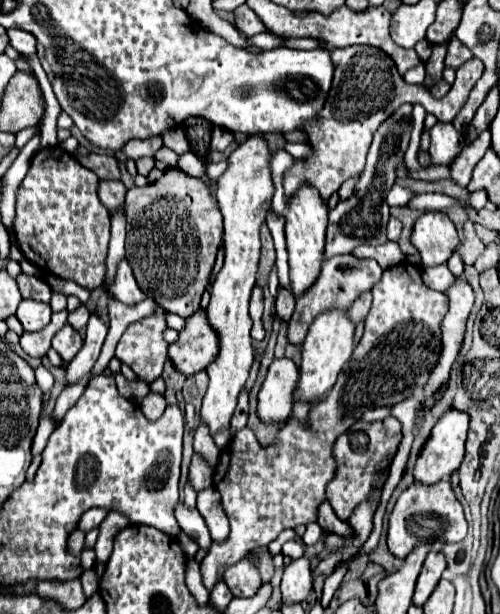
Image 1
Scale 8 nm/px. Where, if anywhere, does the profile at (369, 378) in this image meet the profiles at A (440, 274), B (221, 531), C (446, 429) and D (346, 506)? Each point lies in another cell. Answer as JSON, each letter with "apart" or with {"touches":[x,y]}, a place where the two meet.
{"A":{"touches":[428,285]},"B":{"touches":[225,513]},"C":"apart","D":{"touches":[334,458]}}

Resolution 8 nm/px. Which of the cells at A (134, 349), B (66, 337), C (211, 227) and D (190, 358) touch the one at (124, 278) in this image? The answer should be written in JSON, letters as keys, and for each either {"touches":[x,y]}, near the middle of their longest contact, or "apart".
{"A":"apart","B":"apart","C":{"touches":[135,278]},"D":"apart"}

